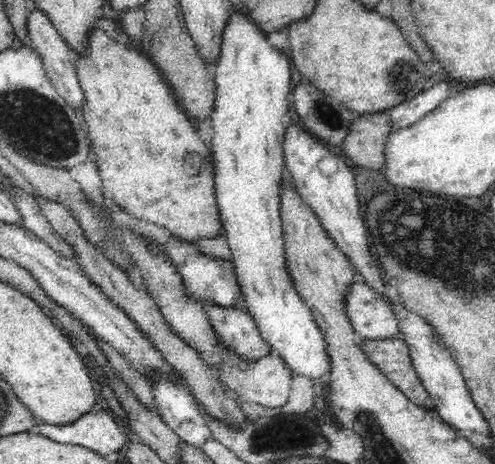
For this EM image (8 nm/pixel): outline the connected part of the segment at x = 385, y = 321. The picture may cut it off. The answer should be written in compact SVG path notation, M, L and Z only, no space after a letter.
M354 281L345 295L346 316L363 339L400 338L400 324L388 297L378 295L364 281Z

